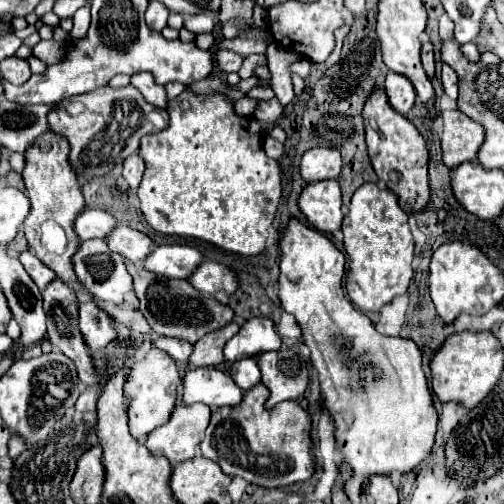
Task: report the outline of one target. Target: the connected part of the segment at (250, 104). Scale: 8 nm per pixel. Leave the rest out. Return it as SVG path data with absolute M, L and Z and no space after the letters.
M244 97L235 102L235 111L237 114L245 117L252 115L257 106L257 100L249 97Z

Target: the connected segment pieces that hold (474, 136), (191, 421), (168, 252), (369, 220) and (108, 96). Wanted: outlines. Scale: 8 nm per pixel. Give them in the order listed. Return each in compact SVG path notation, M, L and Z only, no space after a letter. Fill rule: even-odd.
M442 111L442 161L448 169L458 163L470 161L476 157L480 145L484 143L484 127L468 117L462 111Z
M204 403L194 405L178 405L170 417L170 421L158 429L154 429L146 447L154 455L164 455L170 463L184 463L196 457L200 439L210 423L212 411Z
M160 245L144 261L144 267L156 275L170 279L190 279L192 271L202 263L202 253L190 245Z
M366 183L356 189L350 201L350 211L342 223L344 249L348 255L348 271L344 287L348 297L362 311L380 311L396 295L404 295L412 281L414 239L408 227L408 215L400 209L398 199L388 189Z
M110 85L100 87L92 93L84 93L84 95L76 95L76 97L68 97L64 101L58 103L58 109L54 109L48 115L50 121L50 129L52 133L64 137L70 145L70 153L68 153L68 161L74 169L74 173L78 177L84 177L86 181L94 179L94 177L102 177L106 173L110 173L116 165L120 165L126 157L130 157L132 153L138 151L140 147L140 139L144 135L152 135L158 133L162 129L168 127L168 113L164 109L158 109L154 105L150 105L138 89L134 89L132 85L122 87L122 89L112 89Z

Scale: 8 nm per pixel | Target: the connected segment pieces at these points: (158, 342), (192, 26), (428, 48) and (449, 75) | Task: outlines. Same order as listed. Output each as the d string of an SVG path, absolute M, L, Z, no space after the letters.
M156 337L154 345L158 349L162 349L164 353L172 355L172 359L176 359L176 363L188 363L188 357L192 353L192 345L184 339L174 339L174 337Z
M204 13L190 15L184 19L184 27L192 33L204 33L204 31L210 33L214 29L214 19L210 15L204 15Z
M424 37L422 39L422 65L426 75L432 79L434 77L434 51L432 51L432 43Z
M442 65L442 85L444 85L444 91L446 91L446 95L448 97L452 97L452 99L456 99L458 97L458 75L456 75L456 71L450 67L450 65Z

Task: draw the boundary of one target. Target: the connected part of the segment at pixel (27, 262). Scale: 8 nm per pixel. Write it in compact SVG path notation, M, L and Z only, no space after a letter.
M24 251L24 253L20 253L20 263L24 265L24 269L26 269L26 273L34 279L34 283L40 287L40 289L46 289L46 285L56 277L44 263L40 263L40 259L36 259L34 257L34 253L30 253L30 251Z

